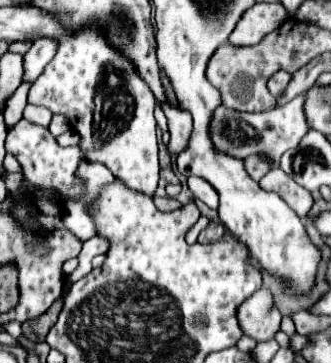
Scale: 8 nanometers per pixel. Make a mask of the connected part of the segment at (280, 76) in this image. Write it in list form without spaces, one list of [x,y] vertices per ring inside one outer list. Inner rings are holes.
[[[277,71],[271,79],[269,79],[269,83],[267,83],[267,87],[269,87],[269,91],[277,97],[279,93],[283,93],[283,89],[287,87],[287,81],[291,79],[291,73],[287,73],[287,71]]]

